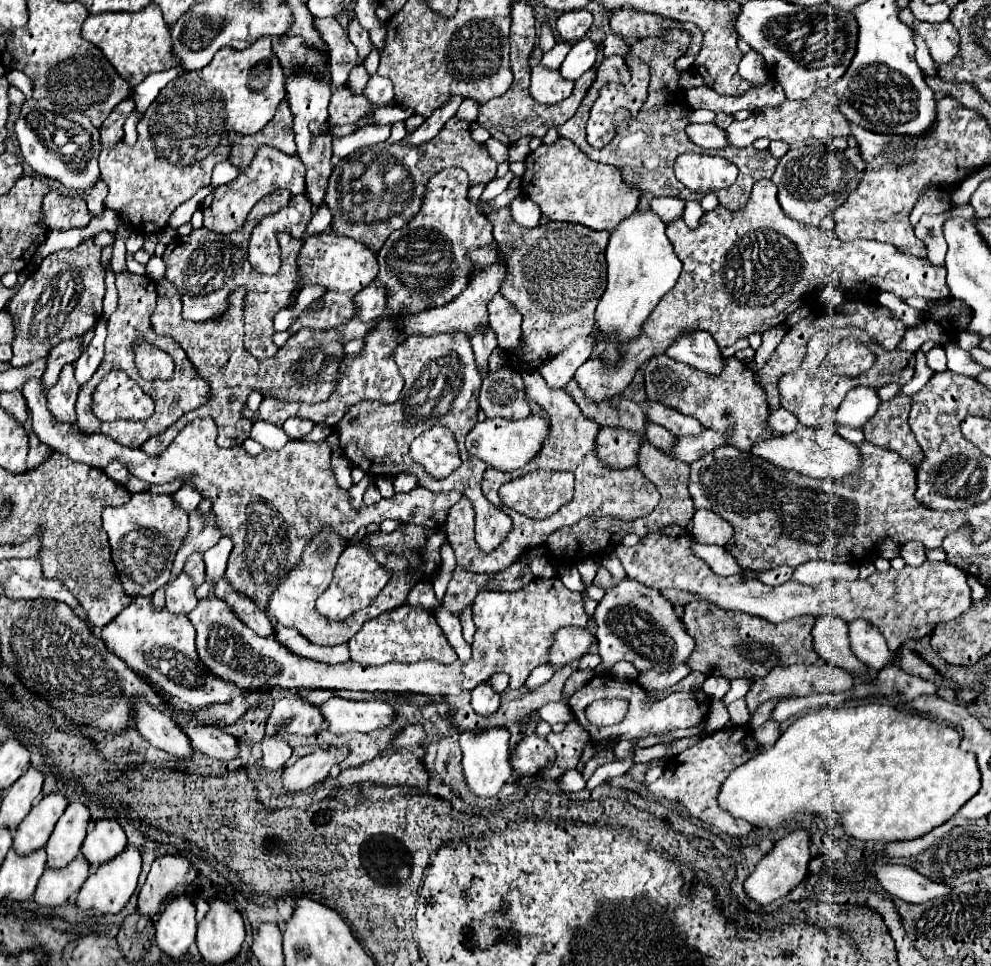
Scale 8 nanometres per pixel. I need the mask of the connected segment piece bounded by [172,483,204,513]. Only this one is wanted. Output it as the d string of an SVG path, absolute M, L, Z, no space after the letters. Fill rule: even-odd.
M188 483L184 485L184 489L176 491L172 497L174 497L174 501L178 501L178 505L182 505L182 509L186 509L188 513L190 513L190 509L196 509L198 503L204 499L202 493L200 493L194 485L188 485Z

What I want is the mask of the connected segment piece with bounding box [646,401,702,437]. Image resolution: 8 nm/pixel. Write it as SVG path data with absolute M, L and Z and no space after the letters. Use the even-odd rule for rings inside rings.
M648 401L646 421L666 427L670 433L674 433L674 435L678 435L678 437L680 437L680 435L700 433L700 431L702 431L702 425L700 425L694 417L682 415L682 413L678 413L676 409L666 407L666 405L658 403L658 401Z

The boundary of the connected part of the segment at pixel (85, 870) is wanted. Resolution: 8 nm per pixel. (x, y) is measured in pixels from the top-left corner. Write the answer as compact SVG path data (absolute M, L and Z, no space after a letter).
M80 853L72 863L62 869L46 869L40 877L34 899L44 907L58 907L76 895L90 875L90 863Z

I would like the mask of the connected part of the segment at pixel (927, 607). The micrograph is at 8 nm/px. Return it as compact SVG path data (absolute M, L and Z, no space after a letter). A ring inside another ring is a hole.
M668 525L656 533L648 533L640 539L638 545L634 547L626 547L618 545L615 554L620 559L627 577L636 579L648 587L654 589L684 589L684 591L692 591L696 595L700 595L702 599L708 599L712 603L716 603L722 609L732 609L732 611L742 611L748 615L758 615L766 621L772 623L782 623L800 615L836 615L842 617L844 621L852 621L852 619L866 619L872 625L876 625L882 635L888 641L888 649L896 651L900 647L904 647L908 641L918 641L926 635L930 635L934 631L934 627L942 621L954 621L958 619L970 605L972 605L972 597L970 597L970 587L968 587L968 575L962 573L962 569L954 569L954 565L948 565L944 561L924 561L918 567L910 567L904 565L904 569L896 571L896 569L888 569L886 573L876 571L874 575L870 575L868 579L856 579L856 581L824 581L820 585L800 585L796 581L786 581L778 587L768 587L756 579L744 579L740 575L732 575L732 577L720 577L716 575L706 561L702 561L694 551L692 551L692 535L688 529L682 529L678 525Z

